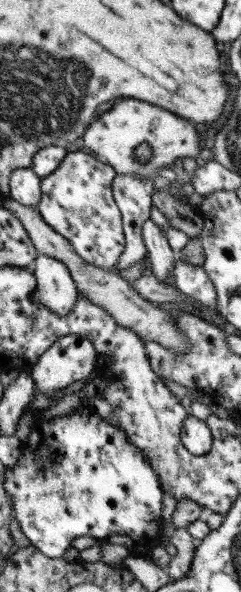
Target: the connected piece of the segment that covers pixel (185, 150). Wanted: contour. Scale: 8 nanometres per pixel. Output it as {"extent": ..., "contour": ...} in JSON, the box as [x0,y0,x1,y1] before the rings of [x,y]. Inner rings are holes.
{"extent":[82,98,200,176],"contour":[[[119,98],[107,111],[98,115],[86,127],[82,146],[96,154],[96,158],[108,164],[115,174],[151,176],[162,167],[172,167],[174,160],[195,159],[200,153],[198,136],[193,122],[185,121],[173,112],[142,100]],[[146,143],[150,147],[150,159],[140,163],[134,159],[134,148]]]}

